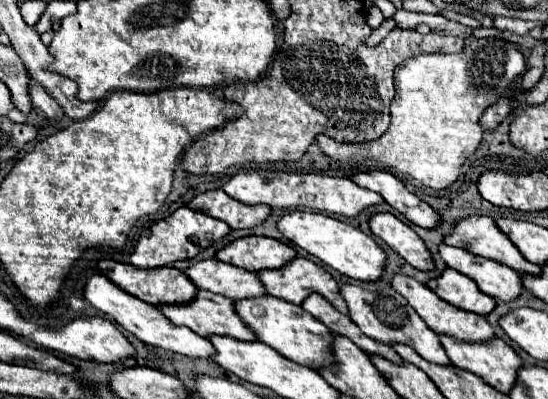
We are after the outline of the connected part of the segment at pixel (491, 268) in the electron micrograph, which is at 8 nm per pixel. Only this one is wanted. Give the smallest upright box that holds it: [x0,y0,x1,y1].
[438,243,522,301]

